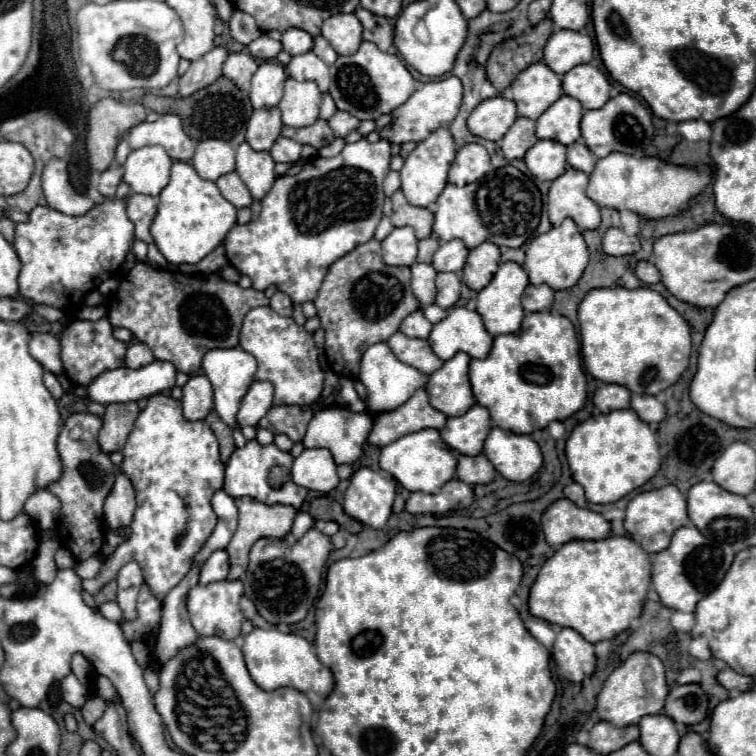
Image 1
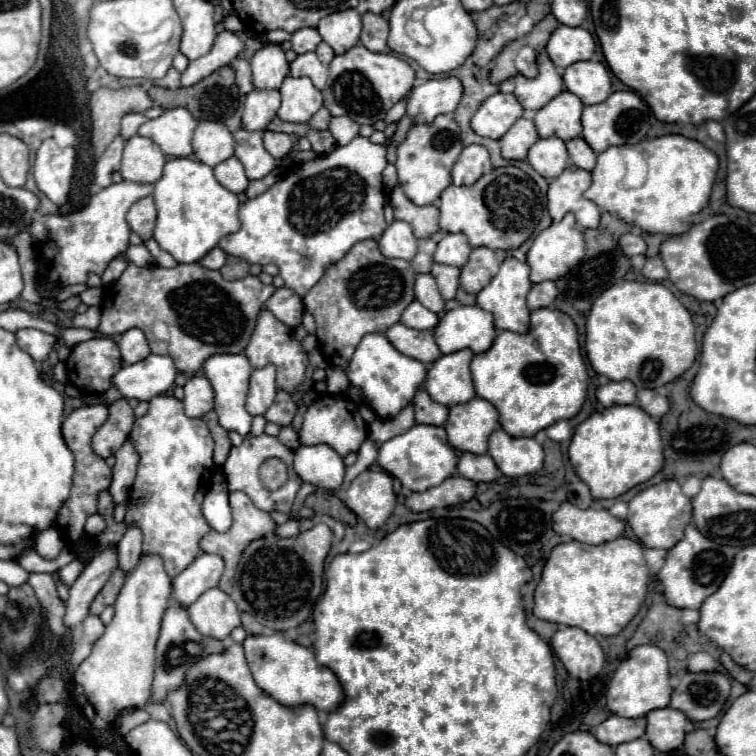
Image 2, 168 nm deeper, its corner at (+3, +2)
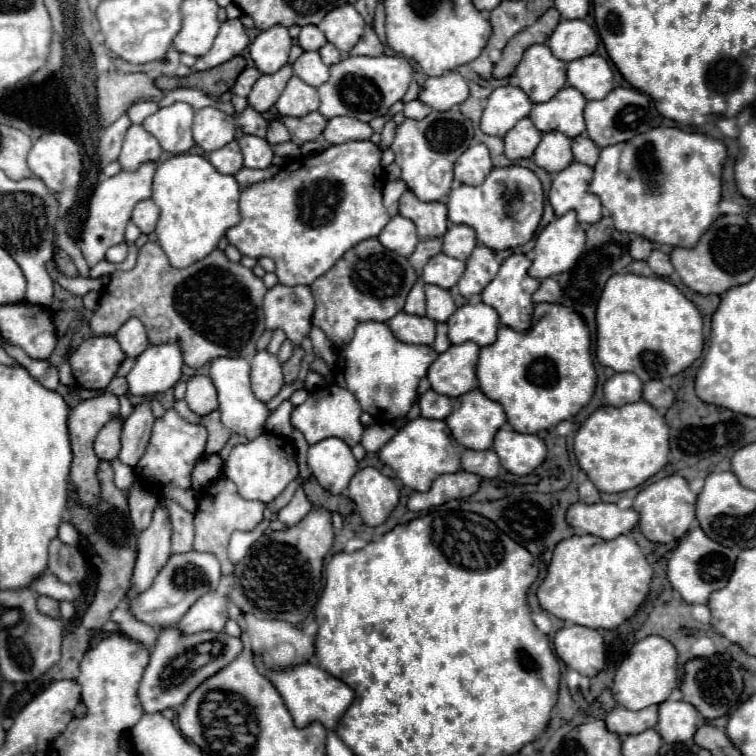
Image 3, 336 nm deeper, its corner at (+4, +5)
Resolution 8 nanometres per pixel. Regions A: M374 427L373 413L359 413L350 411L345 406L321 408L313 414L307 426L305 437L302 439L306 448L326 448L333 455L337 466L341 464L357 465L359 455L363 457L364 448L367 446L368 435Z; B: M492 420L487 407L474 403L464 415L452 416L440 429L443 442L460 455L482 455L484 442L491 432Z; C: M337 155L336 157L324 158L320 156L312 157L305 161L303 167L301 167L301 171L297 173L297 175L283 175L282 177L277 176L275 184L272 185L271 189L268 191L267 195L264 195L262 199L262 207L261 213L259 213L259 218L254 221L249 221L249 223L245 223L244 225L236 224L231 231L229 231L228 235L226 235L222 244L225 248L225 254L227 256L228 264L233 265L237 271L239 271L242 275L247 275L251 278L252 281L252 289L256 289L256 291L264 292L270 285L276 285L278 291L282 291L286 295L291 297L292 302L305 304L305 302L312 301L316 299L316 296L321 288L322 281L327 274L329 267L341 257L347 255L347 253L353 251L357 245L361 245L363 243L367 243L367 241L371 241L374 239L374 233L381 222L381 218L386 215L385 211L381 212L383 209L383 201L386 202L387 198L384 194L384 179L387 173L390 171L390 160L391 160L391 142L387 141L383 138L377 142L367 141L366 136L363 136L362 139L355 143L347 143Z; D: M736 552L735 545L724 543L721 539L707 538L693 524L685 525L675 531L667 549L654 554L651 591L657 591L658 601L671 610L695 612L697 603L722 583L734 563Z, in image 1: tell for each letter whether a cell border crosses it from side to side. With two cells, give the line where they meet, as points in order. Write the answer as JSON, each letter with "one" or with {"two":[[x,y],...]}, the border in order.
{"A":"one","B":"one","C":"one","D":"one"}

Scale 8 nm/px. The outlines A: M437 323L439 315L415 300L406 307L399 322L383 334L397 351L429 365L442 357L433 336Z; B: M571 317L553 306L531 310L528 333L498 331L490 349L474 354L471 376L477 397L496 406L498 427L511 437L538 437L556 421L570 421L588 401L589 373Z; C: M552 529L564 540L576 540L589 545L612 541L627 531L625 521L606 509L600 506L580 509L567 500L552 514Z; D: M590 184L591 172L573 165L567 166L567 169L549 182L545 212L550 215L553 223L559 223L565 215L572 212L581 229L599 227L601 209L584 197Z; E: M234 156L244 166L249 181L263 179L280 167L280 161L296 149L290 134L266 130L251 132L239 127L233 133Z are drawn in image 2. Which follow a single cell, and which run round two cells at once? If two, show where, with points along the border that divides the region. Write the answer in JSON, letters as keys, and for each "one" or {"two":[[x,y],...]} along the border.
{"A":{"two":[[399,322],[411,328],[432,332]]},"B":"one","C":"one","D":"one","E":{"two":[[263,132],[263,146],[279,161]]}}

